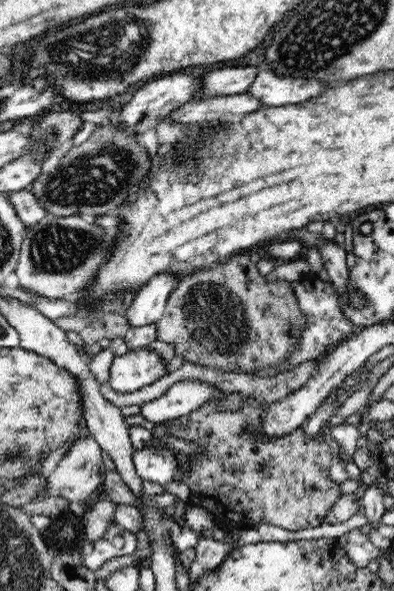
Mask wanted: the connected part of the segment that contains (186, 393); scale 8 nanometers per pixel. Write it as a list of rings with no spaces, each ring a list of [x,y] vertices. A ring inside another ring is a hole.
[[[178,381],[159,399],[140,406],[140,416],[146,420],[163,423],[188,416],[213,401],[221,392],[217,385],[202,381]]]

